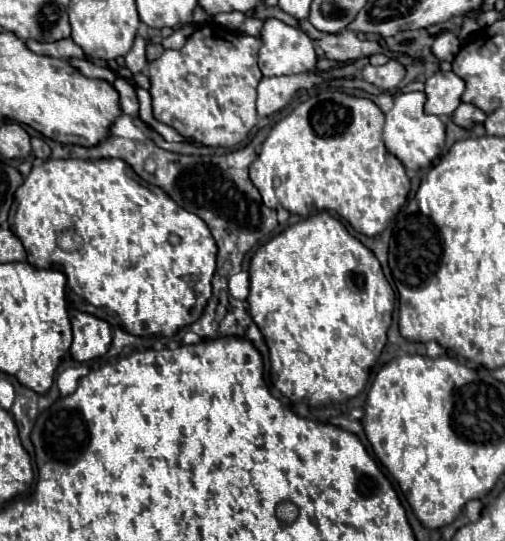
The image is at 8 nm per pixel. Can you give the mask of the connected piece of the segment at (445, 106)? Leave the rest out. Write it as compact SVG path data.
M437 71L425 81L423 93L427 95L425 113L431 115L451 115L461 103L461 93L465 83L453 71Z

